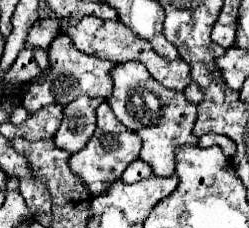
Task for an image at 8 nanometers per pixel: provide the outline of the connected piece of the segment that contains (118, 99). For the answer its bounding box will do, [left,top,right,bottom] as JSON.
[108,62,198,176]

